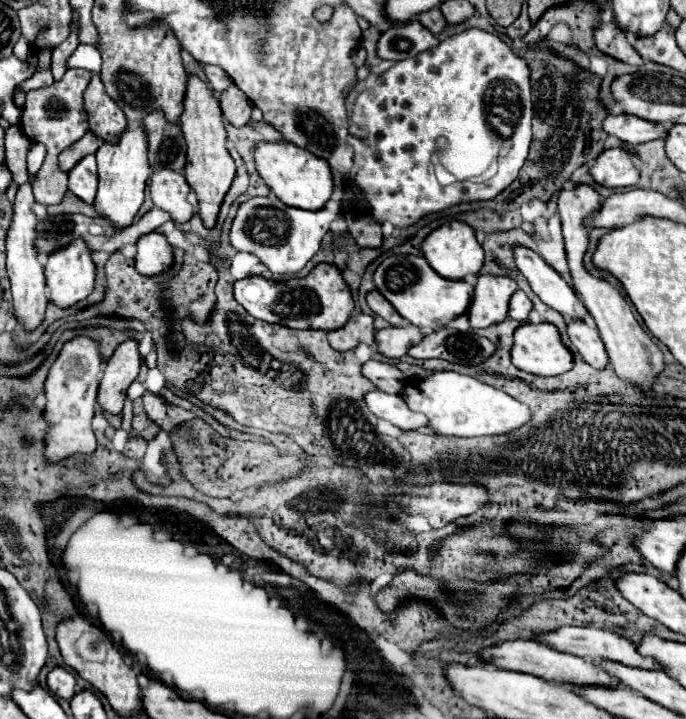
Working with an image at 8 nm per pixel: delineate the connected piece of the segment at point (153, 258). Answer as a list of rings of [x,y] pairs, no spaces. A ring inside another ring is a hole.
[[[149,232],[143,234],[137,240],[137,256],[135,256],[135,268],[143,276],[155,276],[165,272],[173,264],[173,250],[167,244],[165,236],[161,232]]]

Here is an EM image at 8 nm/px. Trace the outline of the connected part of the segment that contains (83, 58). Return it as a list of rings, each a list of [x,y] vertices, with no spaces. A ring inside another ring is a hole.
[[[77,46],[77,50],[67,58],[67,68],[87,68],[97,74],[101,68],[101,54],[93,46]]]

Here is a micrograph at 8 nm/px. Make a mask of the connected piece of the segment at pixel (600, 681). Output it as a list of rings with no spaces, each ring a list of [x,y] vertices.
[[[533,640],[503,642],[501,646],[483,650],[483,656],[493,666],[499,666],[503,670],[513,670],[513,672],[539,676],[539,678],[549,680],[549,682],[561,682],[561,684],[573,684],[573,686],[601,686],[601,688],[621,686],[621,682],[615,680],[615,676],[607,676],[607,672],[603,672],[601,668],[595,668],[595,664],[591,664],[589,660],[583,660],[579,656],[571,656],[571,654],[565,654],[565,652],[557,652],[549,646],[545,646],[541,642],[533,642]]]

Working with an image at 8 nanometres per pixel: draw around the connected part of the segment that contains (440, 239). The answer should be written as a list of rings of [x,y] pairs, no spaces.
[[[449,222],[433,230],[423,242],[423,252],[431,268],[447,280],[465,280],[467,276],[477,276],[483,266],[483,248],[475,240],[475,232],[463,222]]]

